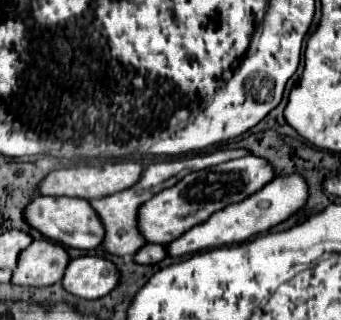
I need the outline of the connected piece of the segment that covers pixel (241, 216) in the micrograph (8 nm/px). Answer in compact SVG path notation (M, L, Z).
M299 173L279 175L275 181L265 185L261 191L257 191L249 199L245 199L241 203L233 203L233 205L213 213L205 223L195 225L191 231L187 231L185 235L181 235L173 243L169 243L167 245L169 255L171 257L179 257L179 255L187 255L187 253L197 253L197 251L203 251L203 249L219 247L219 245L243 243L249 237L253 237L257 233L265 233L271 227L287 221L293 213L297 213L299 209L303 209L307 205L307 199L309 199L309 185L307 185L303 175L299 175Z

